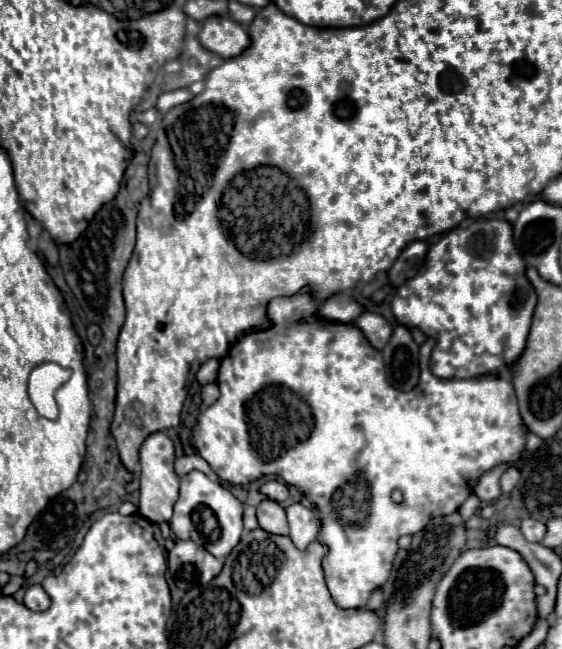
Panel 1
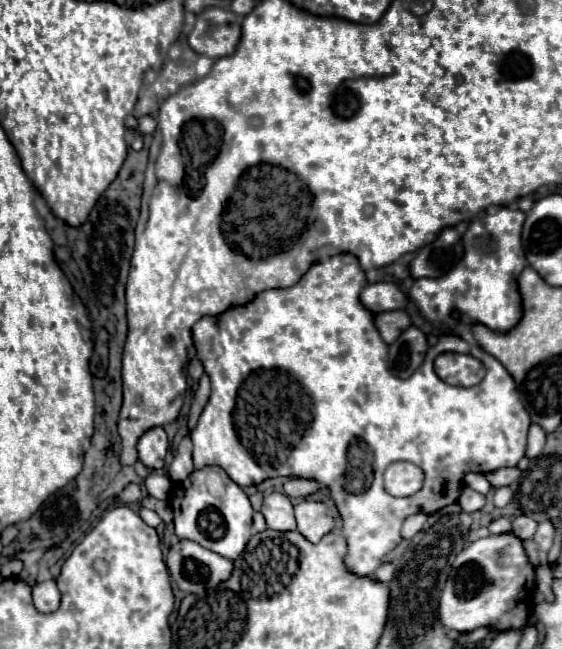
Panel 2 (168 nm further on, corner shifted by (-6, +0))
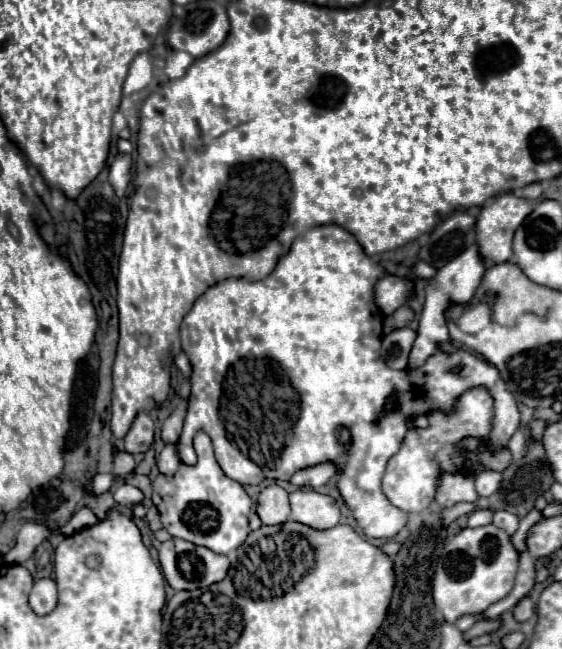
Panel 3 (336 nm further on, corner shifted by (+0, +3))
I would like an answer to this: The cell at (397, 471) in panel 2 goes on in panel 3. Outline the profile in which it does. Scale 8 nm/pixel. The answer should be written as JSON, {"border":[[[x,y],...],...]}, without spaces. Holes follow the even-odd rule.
{"border":[[[475,386],[467,392],[463,392],[451,412],[445,410],[433,410],[427,414],[429,426],[427,428],[409,428],[401,448],[397,454],[393,454],[387,462],[385,474],[383,474],[383,494],[389,498],[393,506],[407,514],[419,514],[427,510],[433,504],[437,480],[443,472],[457,474],[469,470],[473,464],[481,464],[485,470],[497,470],[503,472],[511,464],[509,448],[489,448],[483,446],[479,450],[467,450],[461,448],[461,442],[465,438],[487,438],[491,432],[491,420],[493,420],[493,398],[485,386]]]}

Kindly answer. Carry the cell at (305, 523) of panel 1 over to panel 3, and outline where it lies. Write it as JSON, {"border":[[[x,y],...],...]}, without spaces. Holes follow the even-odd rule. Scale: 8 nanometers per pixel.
{"border":[[[295,490],[291,492],[291,518],[311,528],[325,530],[339,524],[341,510],[331,496],[315,490]]]}

